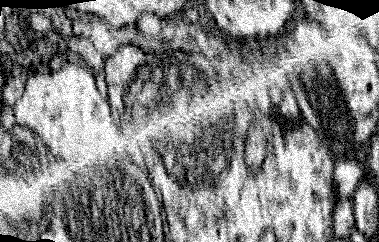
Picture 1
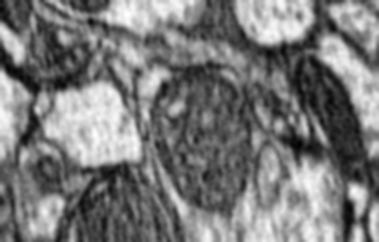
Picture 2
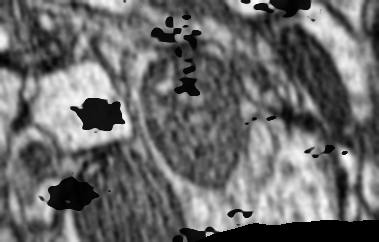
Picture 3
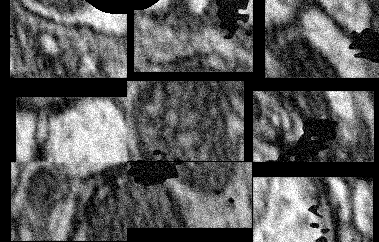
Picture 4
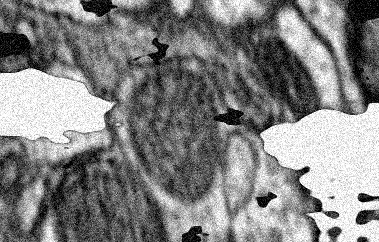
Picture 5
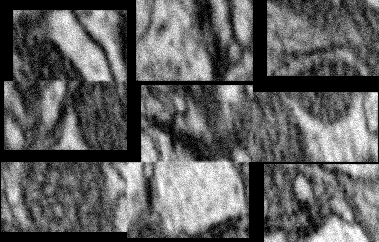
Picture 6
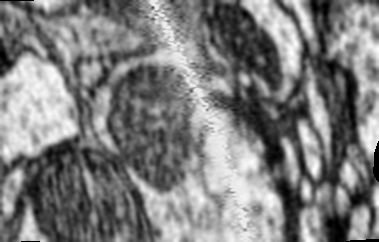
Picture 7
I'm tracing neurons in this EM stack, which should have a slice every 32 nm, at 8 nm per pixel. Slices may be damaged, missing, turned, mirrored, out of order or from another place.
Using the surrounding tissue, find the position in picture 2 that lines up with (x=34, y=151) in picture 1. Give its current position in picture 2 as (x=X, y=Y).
(x=62, y=165)

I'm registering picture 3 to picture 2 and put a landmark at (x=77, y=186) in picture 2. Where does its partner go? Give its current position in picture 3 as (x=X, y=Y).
(x=70, y=169)

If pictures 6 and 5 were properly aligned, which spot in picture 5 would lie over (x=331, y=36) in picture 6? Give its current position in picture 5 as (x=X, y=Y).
(x=176, y=47)

